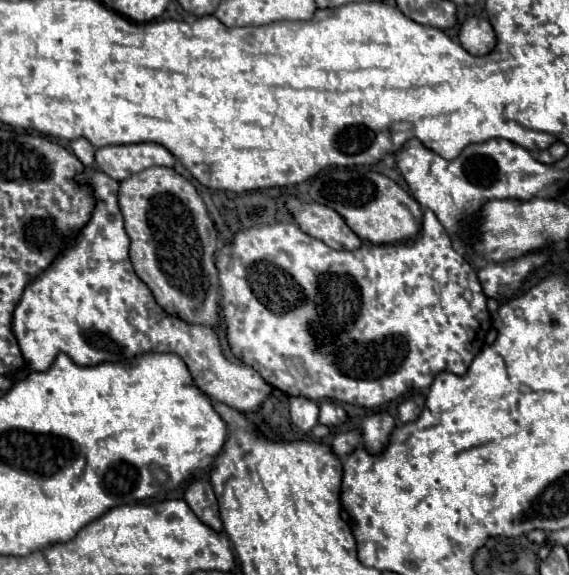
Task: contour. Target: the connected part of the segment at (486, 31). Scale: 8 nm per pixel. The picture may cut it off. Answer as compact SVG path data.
M467 16L459 28L459 42L469 54L483 56L495 46L495 32L489 20L479 16Z

